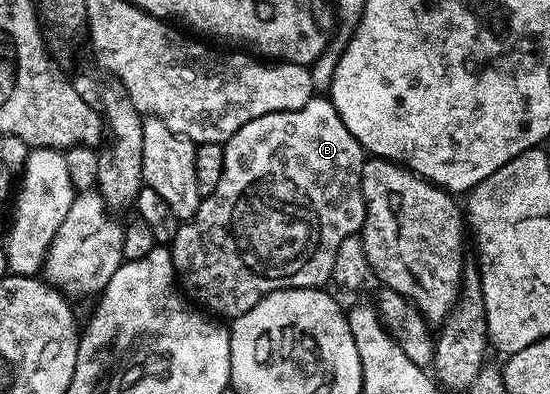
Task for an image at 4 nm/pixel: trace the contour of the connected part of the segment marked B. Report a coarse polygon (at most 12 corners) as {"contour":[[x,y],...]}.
{"contour":[[330,99],[237,130],[169,245],[219,318],[331,280],[365,153]]}

